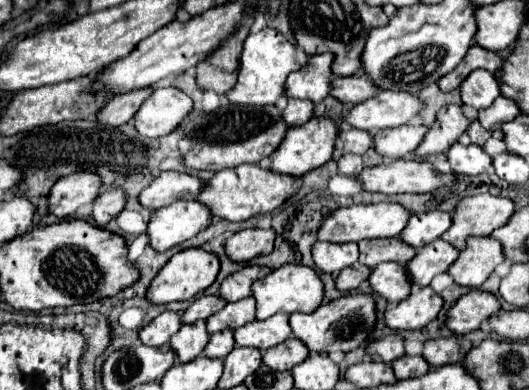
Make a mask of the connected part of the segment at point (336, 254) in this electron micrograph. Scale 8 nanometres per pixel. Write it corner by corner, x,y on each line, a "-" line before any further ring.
316,242
312,246
312,260
314,264
332,276
340,270
358,262
358,244
324,244

